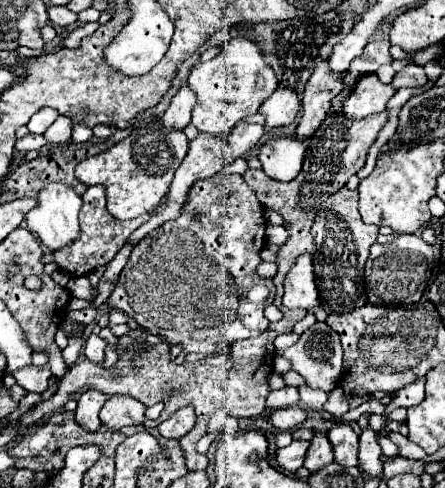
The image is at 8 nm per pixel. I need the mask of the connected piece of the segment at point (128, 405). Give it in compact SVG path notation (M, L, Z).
M112 396L100 410L100 420L108 430L122 430L124 426L144 424L146 406L132 396Z

